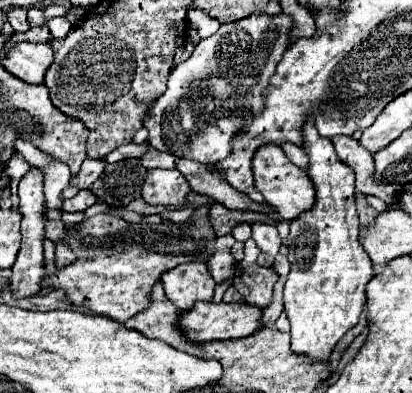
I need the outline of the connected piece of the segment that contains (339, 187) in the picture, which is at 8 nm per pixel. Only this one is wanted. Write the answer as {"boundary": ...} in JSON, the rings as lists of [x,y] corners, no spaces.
{"boundary":[[[312,119],[304,121],[302,137],[302,147],[310,159],[306,171],[314,183],[316,201],[312,209],[290,221],[286,245],[292,267],[284,285],[284,311],[292,325],[292,351],[324,361],[342,335],[358,323],[366,303],[366,283],[374,277],[374,269],[358,237],[352,167],[338,159],[332,141],[318,135]]]}

